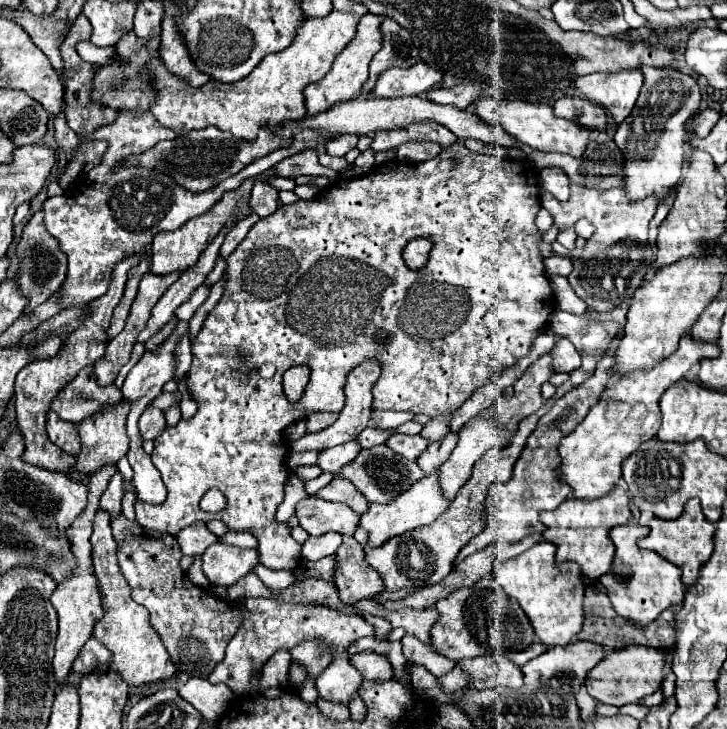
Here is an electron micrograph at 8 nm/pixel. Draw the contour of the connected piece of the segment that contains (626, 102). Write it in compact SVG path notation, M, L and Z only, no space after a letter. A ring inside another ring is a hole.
M640 71L590 73L584 77L578 77L576 87L586 99L610 111L616 123L622 123L630 115L638 99L642 81L644 79Z

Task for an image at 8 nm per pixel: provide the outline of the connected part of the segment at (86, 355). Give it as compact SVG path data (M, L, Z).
M146 247L146 251L142 251L142 255L132 255L130 259L118 263L118 267L114 269L114 279L110 283L110 291L106 291L106 295L102 295L100 299L88 303L86 315L82 317L80 325L62 339L62 349L50 359L36 359L34 363L28 363L16 375L16 393L14 393L14 397L16 397L16 419L18 419L18 427L20 427L20 431L24 435L24 441L26 441L26 451L24 451L22 459L30 459L30 463L34 463L38 467L44 467L44 469L50 469L50 471L66 471L76 463L76 459L70 453L64 453L62 449L58 449L54 443L48 441L46 413L50 411L50 401L52 401L52 397L58 395L58 391L66 383L70 383L76 377L76 373L82 367L94 365L104 355L106 343L108 343L106 329L110 327L114 307L122 299L126 273L128 273L128 269L136 267L142 257L150 257L150 255L152 255L150 247Z

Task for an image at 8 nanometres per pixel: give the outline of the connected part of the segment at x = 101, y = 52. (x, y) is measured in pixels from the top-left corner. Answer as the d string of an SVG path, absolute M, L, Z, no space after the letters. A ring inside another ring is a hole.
M82 41L78 43L78 53L84 61L88 63L94 63L94 65L106 65L106 63L114 63L118 61L118 55L116 55L116 47L94 47L94 43L90 41Z

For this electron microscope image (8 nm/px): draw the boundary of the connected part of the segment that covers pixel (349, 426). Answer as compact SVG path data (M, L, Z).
M366 361L366 363L358 365L356 369L352 369L350 375L348 375L348 383L346 383L346 407L340 413L338 421L334 425L330 425L328 429L324 429L324 431L306 433L298 441L292 441L288 445L290 451L310 451L310 449L324 451L324 449L330 449L330 447L354 441L358 437L358 433L362 429L366 429L366 425L368 425L368 419L370 419L370 413L372 413L372 409L370 409L370 405L372 405L372 385L376 383L378 377L380 377L380 367L374 361Z

